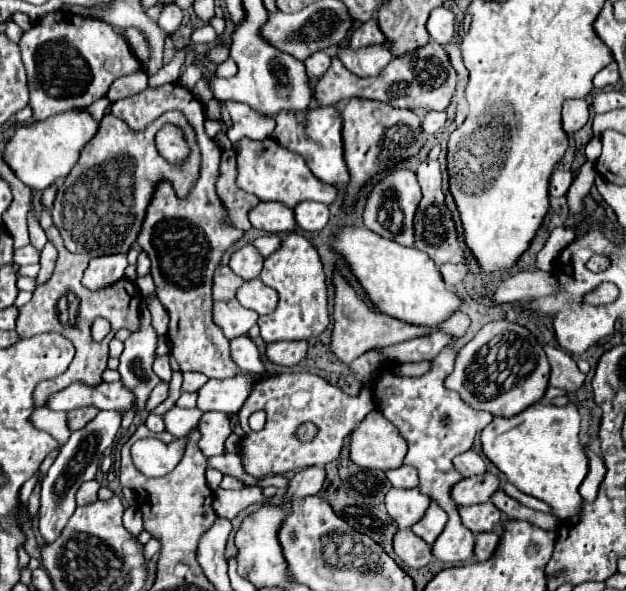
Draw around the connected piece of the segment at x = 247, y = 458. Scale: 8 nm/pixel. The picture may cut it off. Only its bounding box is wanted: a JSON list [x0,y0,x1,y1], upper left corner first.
[239,372,375,478]

